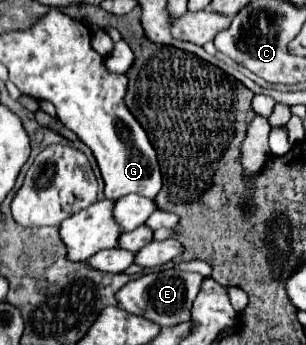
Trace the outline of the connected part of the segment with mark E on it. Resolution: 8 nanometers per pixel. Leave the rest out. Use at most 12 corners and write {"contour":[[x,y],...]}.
{"contour":[[177,267],[133,279],[117,303],[161,327],[191,319],[199,273]]}

